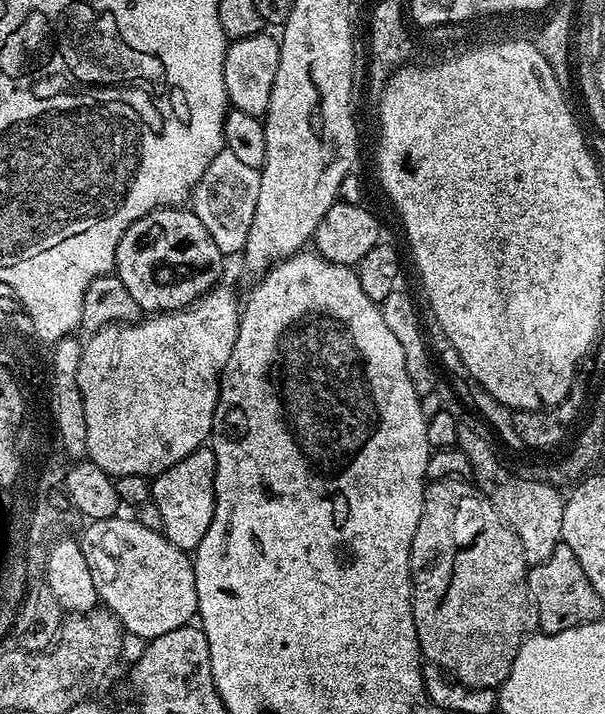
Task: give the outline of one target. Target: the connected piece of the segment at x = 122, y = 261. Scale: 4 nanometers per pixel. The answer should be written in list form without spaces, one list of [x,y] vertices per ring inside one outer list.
[[[169,206],[155,208],[146,213],[138,222],[134,222],[122,234],[116,251],[116,267],[114,274],[130,290],[134,302],[138,302],[141,313],[159,314],[162,312],[177,312],[188,304],[193,304],[199,296],[205,296],[217,283],[220,276],[222,257],[218,246],[214,246],[214,238],[210,238],[210,230],[202,226],[199,218],[188,206]]]

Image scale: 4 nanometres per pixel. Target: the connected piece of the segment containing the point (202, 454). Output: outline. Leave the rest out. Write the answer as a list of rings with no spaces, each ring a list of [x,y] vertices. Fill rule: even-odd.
[[[211,447],[194,450],[182,462],[170,466],[170,470],[160,473],[150,484],[150,500],[156,503],[160,515],[159,527],[164,537],[174,546],[185,550],[195,550],[206,538],[210,522],[214,518],[216,505],[216,454]]]

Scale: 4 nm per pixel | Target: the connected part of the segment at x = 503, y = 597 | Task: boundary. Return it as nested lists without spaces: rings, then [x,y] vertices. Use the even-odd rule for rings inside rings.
[[[434,480],[424,489],[424,505],[422,514],[418,518],[418,526],[414,530],[414,542],[410,554],[410,567],[412,568],[412,613],[414,614],[414,626],[420,643],[420,655],[425,661],[437,664],[449,672],[449,677],[455,678],[461,684],[467,684],[470,688],[494,688],[499,689],[504,683],[510,670],[514,666],[514,658],[525,640],[533,635],[540,627],[536,602],[528,589],[529,565],[524,557],[522,542],[518,534],[505,524],[494,510],[492,503],[481,494],[475,483],[467,480]]]

